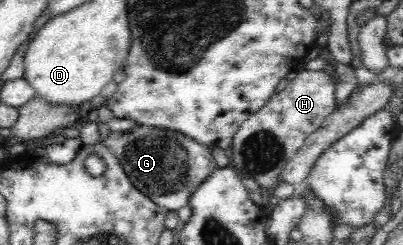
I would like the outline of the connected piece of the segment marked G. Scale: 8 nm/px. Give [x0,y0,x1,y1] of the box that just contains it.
[103,125,217,212]

